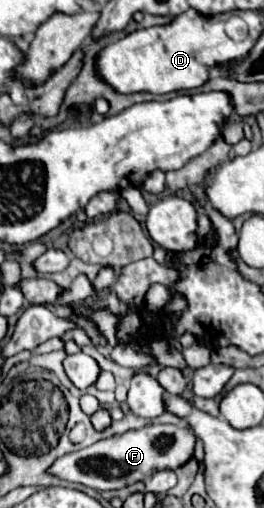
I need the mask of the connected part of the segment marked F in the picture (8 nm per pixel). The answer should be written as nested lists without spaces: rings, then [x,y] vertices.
[[[149,425],[137,431],[127,431],[125,435],[119,437],[103,439],[87,449],[73,451],[65,457],[59,457],[47,471],[57,479],[69,483],[83,483],[99,491],[121,489],[125,485],[149,477],[153,471],[177,469],[185,465],[193,455],[193,447],[195,447],[195,435],[189,427]]]

